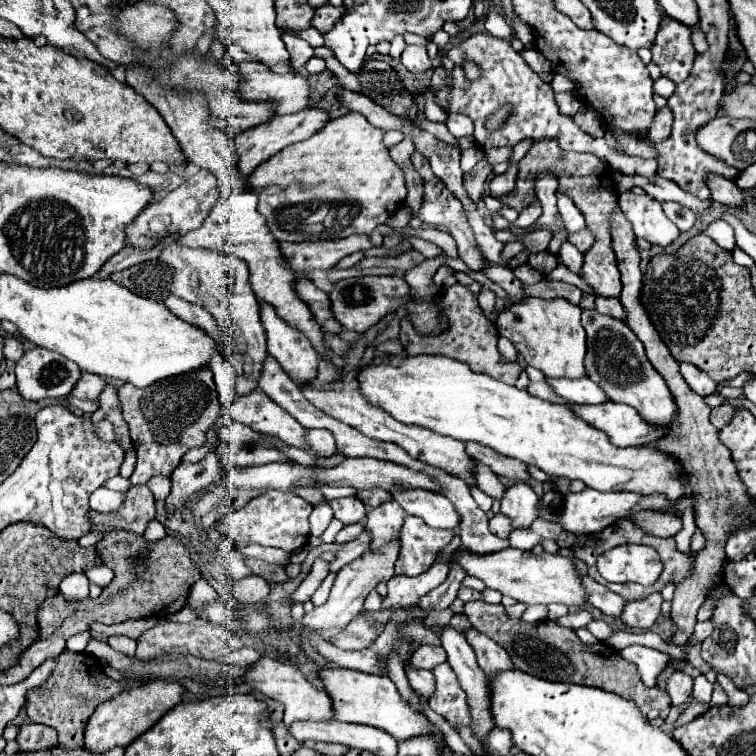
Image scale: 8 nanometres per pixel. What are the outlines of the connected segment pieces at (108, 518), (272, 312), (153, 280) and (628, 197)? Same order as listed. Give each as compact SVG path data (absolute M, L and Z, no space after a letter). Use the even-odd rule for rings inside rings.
M132 485L128 489L128 499L118 513L102 515L96 511L90 511L90 517L94 519L92 529L102 531L102 533L108 533L110 529L118 527L118 529L128 529L142 535L148 521L154 519L154 515L156 515L154 495L146 485L136 485L136 487Z
M258 299L260 303L260 321L268 339L268 353L278 359L282 369L300 383L302 379L316 377L316 353L310 339L298 331L294 325L284 321L276 309Z
M154 259L154 261L138 263L118 273L112 273L110 279L140 297L162 301L164 297L170 295L170 283L174 279L174 269Z
M624 191L620 193L618 201L638 239L646 239L652 245L666 247L678 237L678 227L664 215L662 205L654 197L646 193Z

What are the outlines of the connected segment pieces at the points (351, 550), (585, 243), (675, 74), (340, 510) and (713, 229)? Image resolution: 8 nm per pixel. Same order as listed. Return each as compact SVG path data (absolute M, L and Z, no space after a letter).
M364 529L364 531L360 533L360 537L358 537L358 539L350 541L342 551L338 551L338 553L336 553L336 559L330 563L330 573L338 573L344 565L352 563L352 561L354 561L354 559L358 559L364 551L368 551L370 541L372 541L370 531L368 531L368 529Z
M582 229L582 231L576 231L574 235L568 235L568 239L570 239L570 243L574 243L582 253L588 251L588 249L590 249L590 243L594 241L594 237L590 235L588 229Z
M666 15L660 21L660 29L652 45L652 61L660 67L662 75L676 85L690 75L696 59L696 49L690 35L692 27L678 23Z
M342 497L332 499L330 507L334 509L334 517L340 519L344 525L360 523L366 517L366 505L356 497Z
M712 221L706 229L704 229L704 235L712 237L722 249L728 249L732 251L734 245L736 245L736 239L734 239L734 231L732 227L726 223L726 221Z

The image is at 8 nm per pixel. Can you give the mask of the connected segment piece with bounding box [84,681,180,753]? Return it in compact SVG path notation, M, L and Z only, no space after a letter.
M150 681L138 689L124 691L122 695L116 695L114 699L104 701L94 709L86 723L84 747L94 753L104 753L112 747L128 747L134 739L138 739L138 735L146 733L146 729L160 721L164 713L168 713L178 703L178 683L172 681Z

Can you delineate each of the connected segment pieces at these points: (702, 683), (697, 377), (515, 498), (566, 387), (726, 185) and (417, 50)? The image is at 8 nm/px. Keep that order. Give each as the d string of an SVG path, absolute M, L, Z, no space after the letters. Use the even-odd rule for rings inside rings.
M700 674L694 678L694 693L692 697L700 703L710 703L710 697L712 697L712 683L706 679L703 674Z
M681 363L680 372L690 388L698 395L705 397L716 392L717 383L713 381L703 370L691 363Z
M518 481L504 491L502 513L514 521L514 529L528 527L536 519L536 503L538 495L534 489L528 483Z
M558 377L558 379L546 379L550 383L550 387L554 389L554 393L558 393L560 397L564 397L566 401L574 401L574 403L602 403L608 401L604 391L590 381L588 377L580 377L580 379L566 379L566 377Z
M708 175L706 187L710 189L712 199L716 199L720 203L730 205L730 207L742 205L742 193L738 191L738 187L730 179L726 179L722 175Z
M406 45L400 55L400 61L408 71L416 71L416 73L432 67L432 61L430 61L424 45Z

